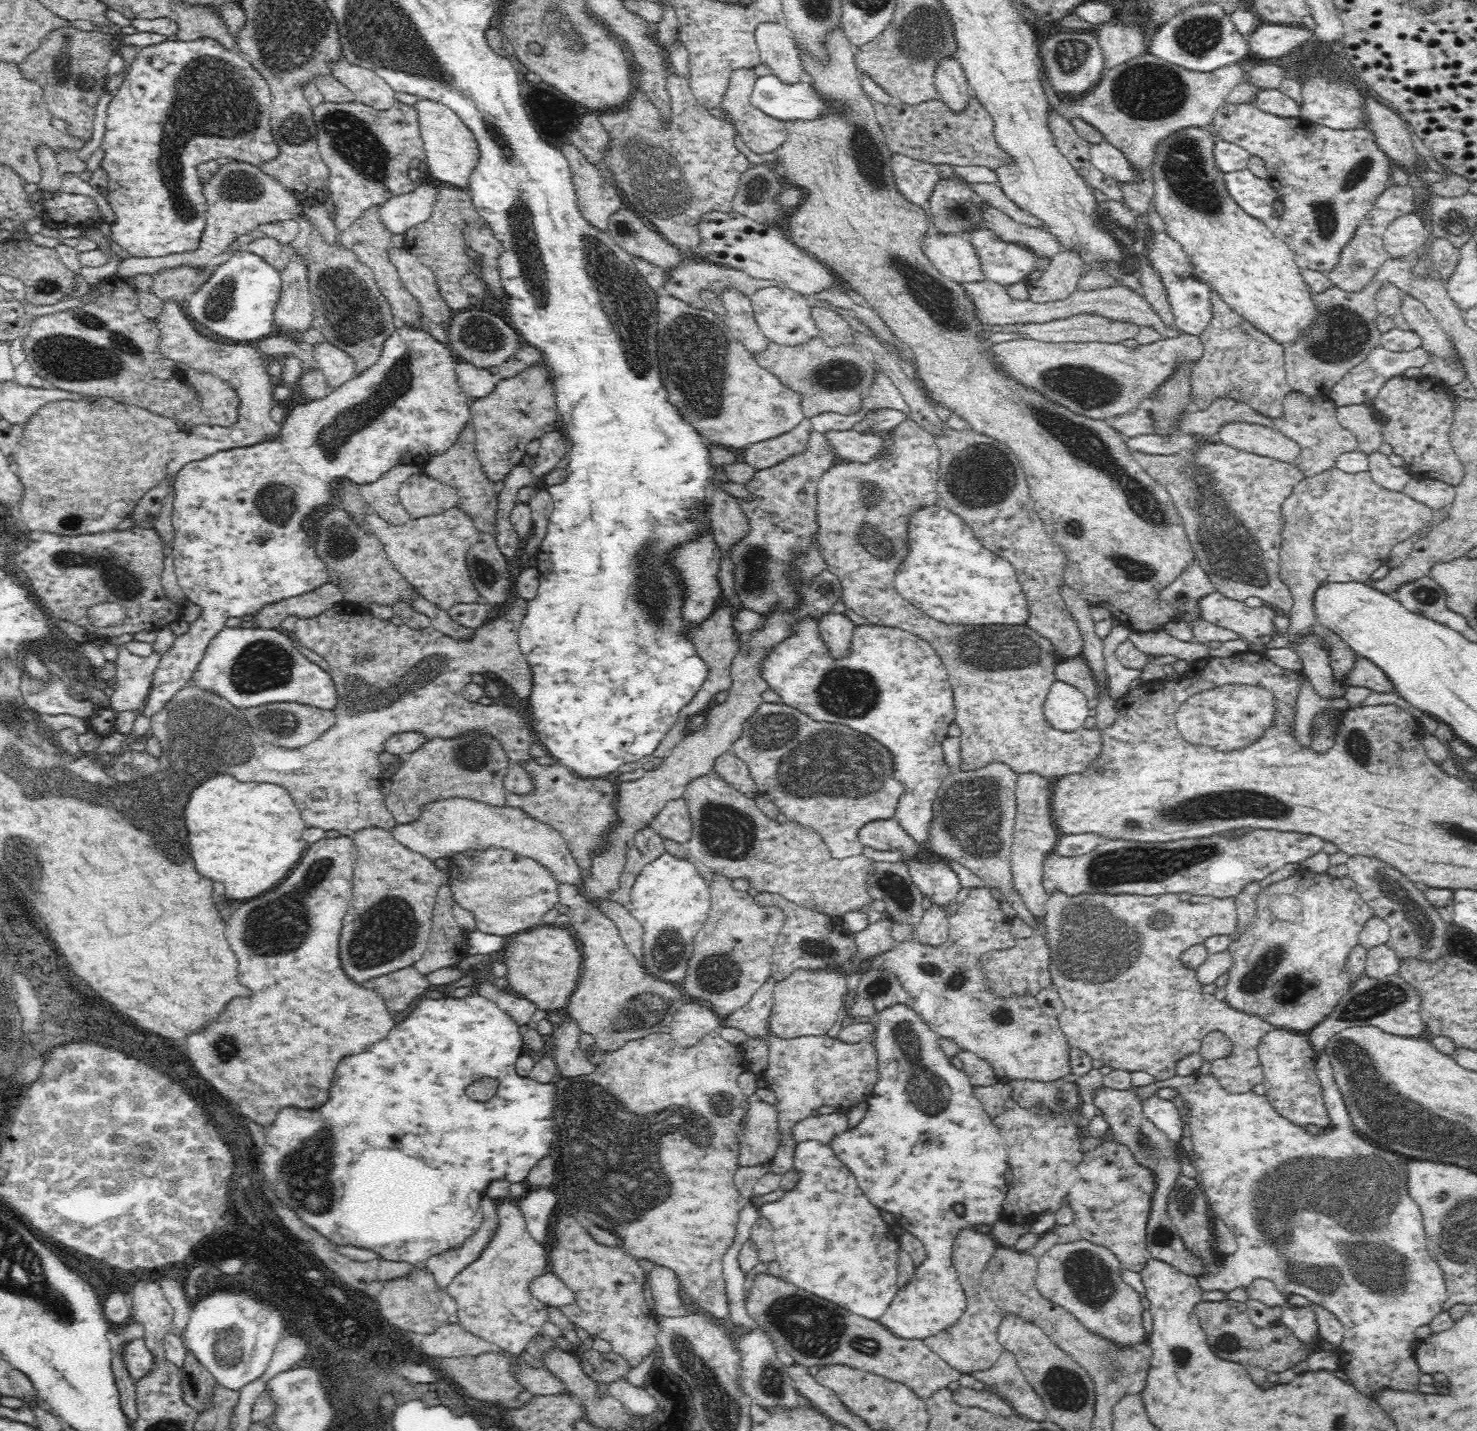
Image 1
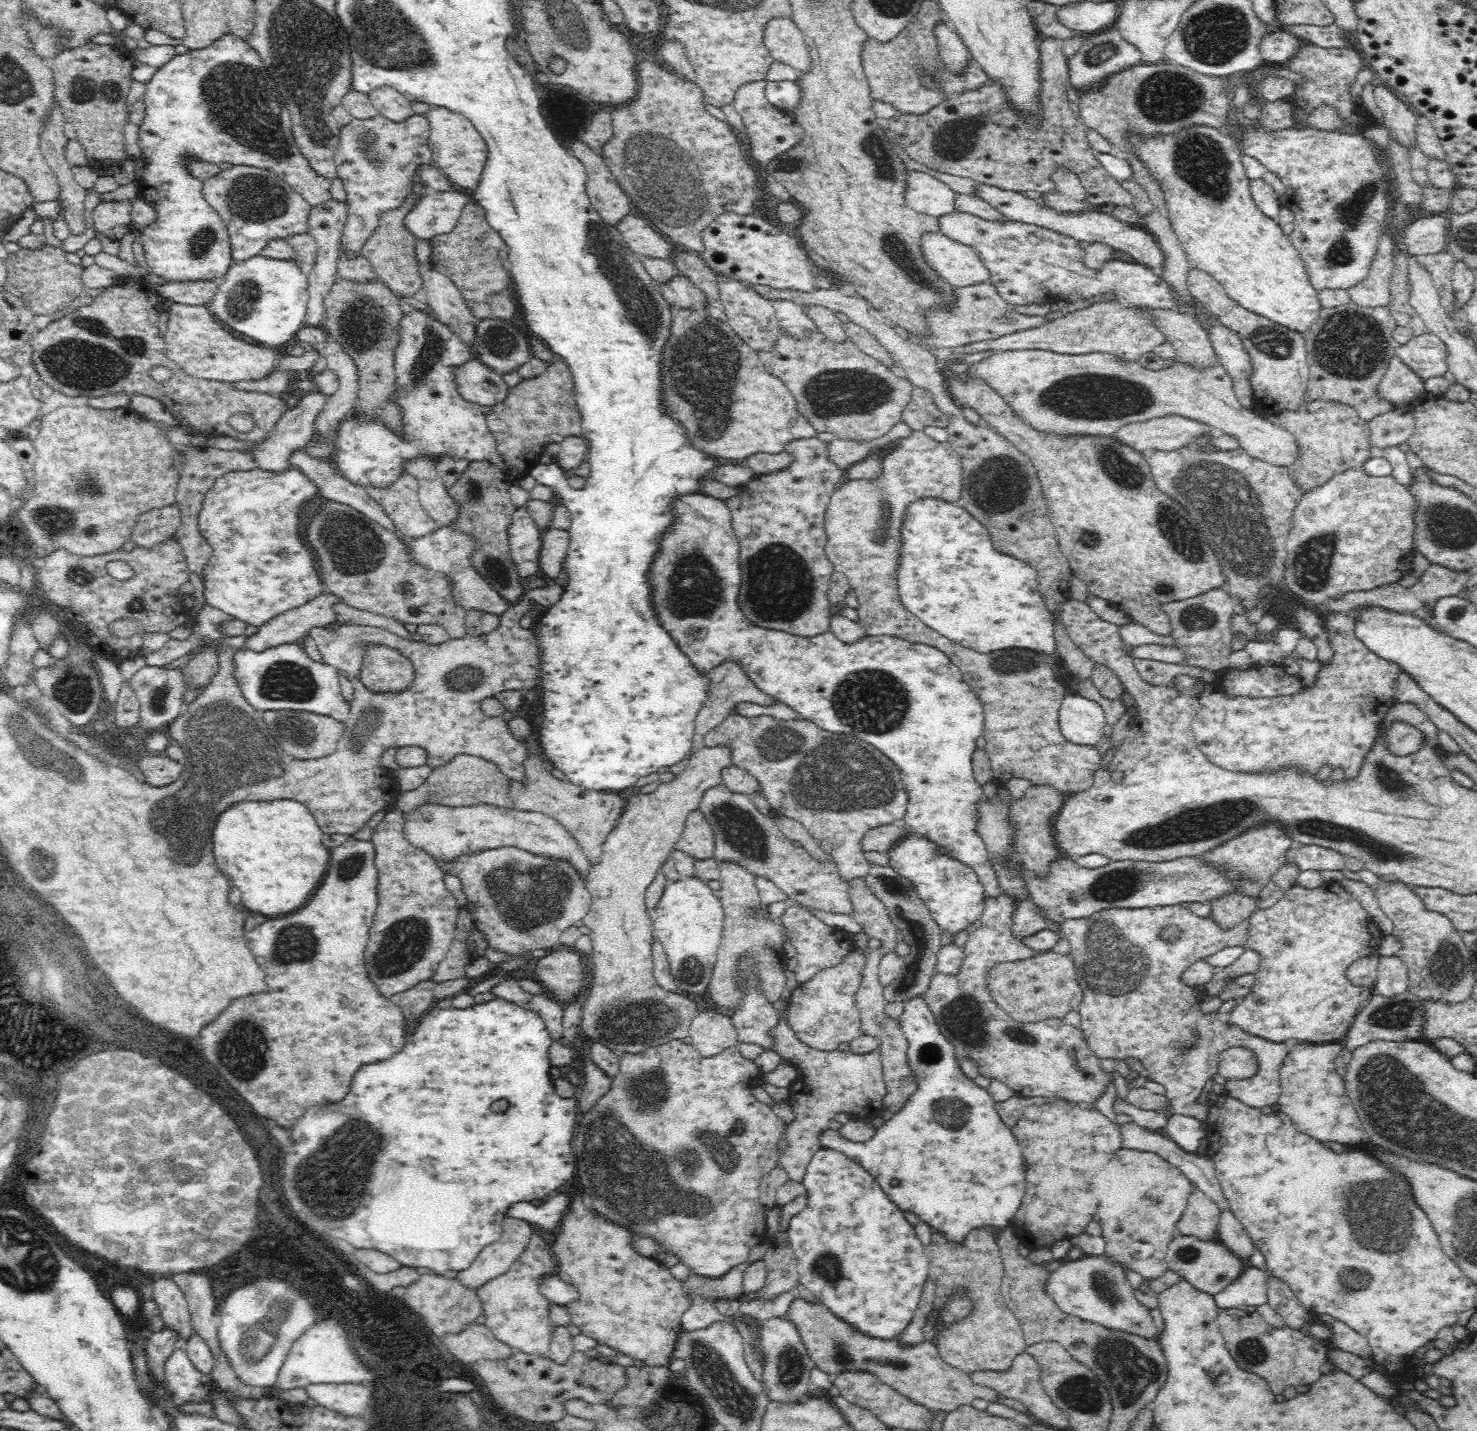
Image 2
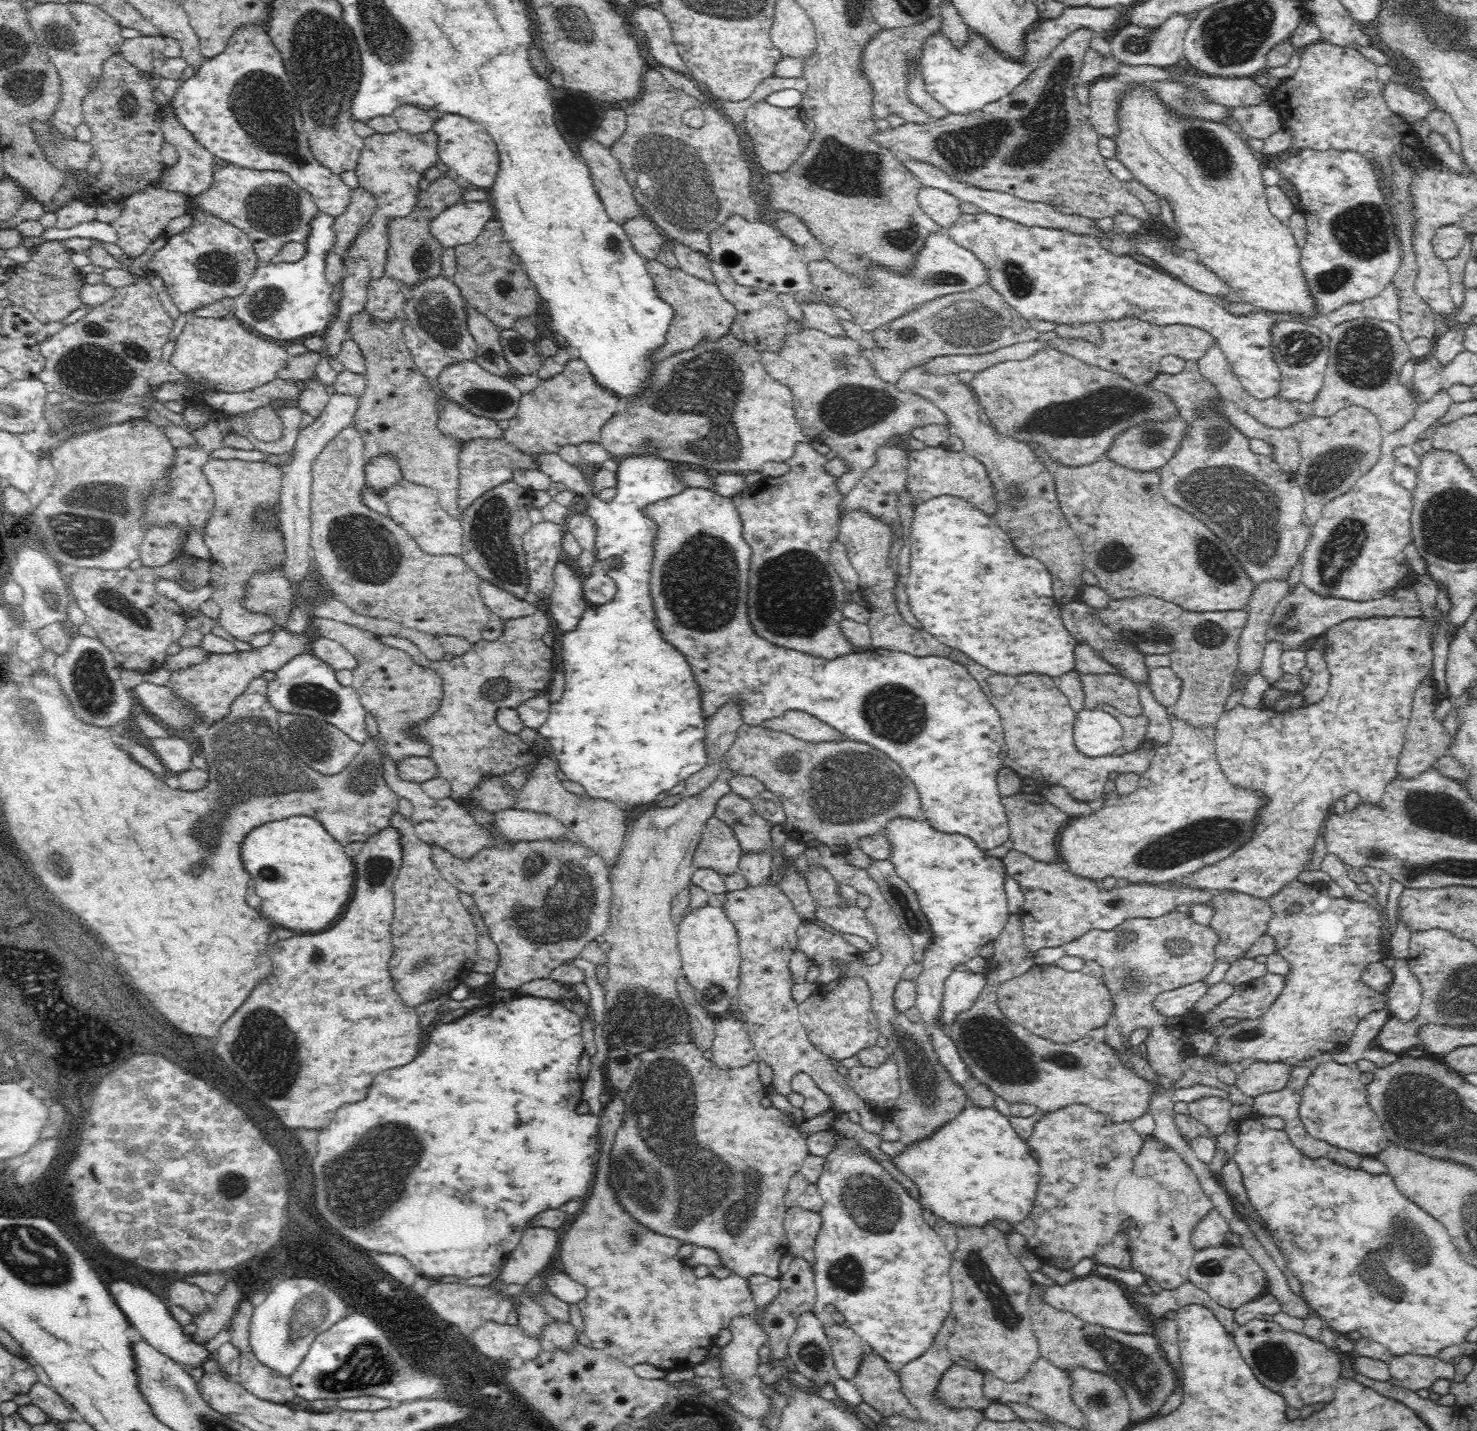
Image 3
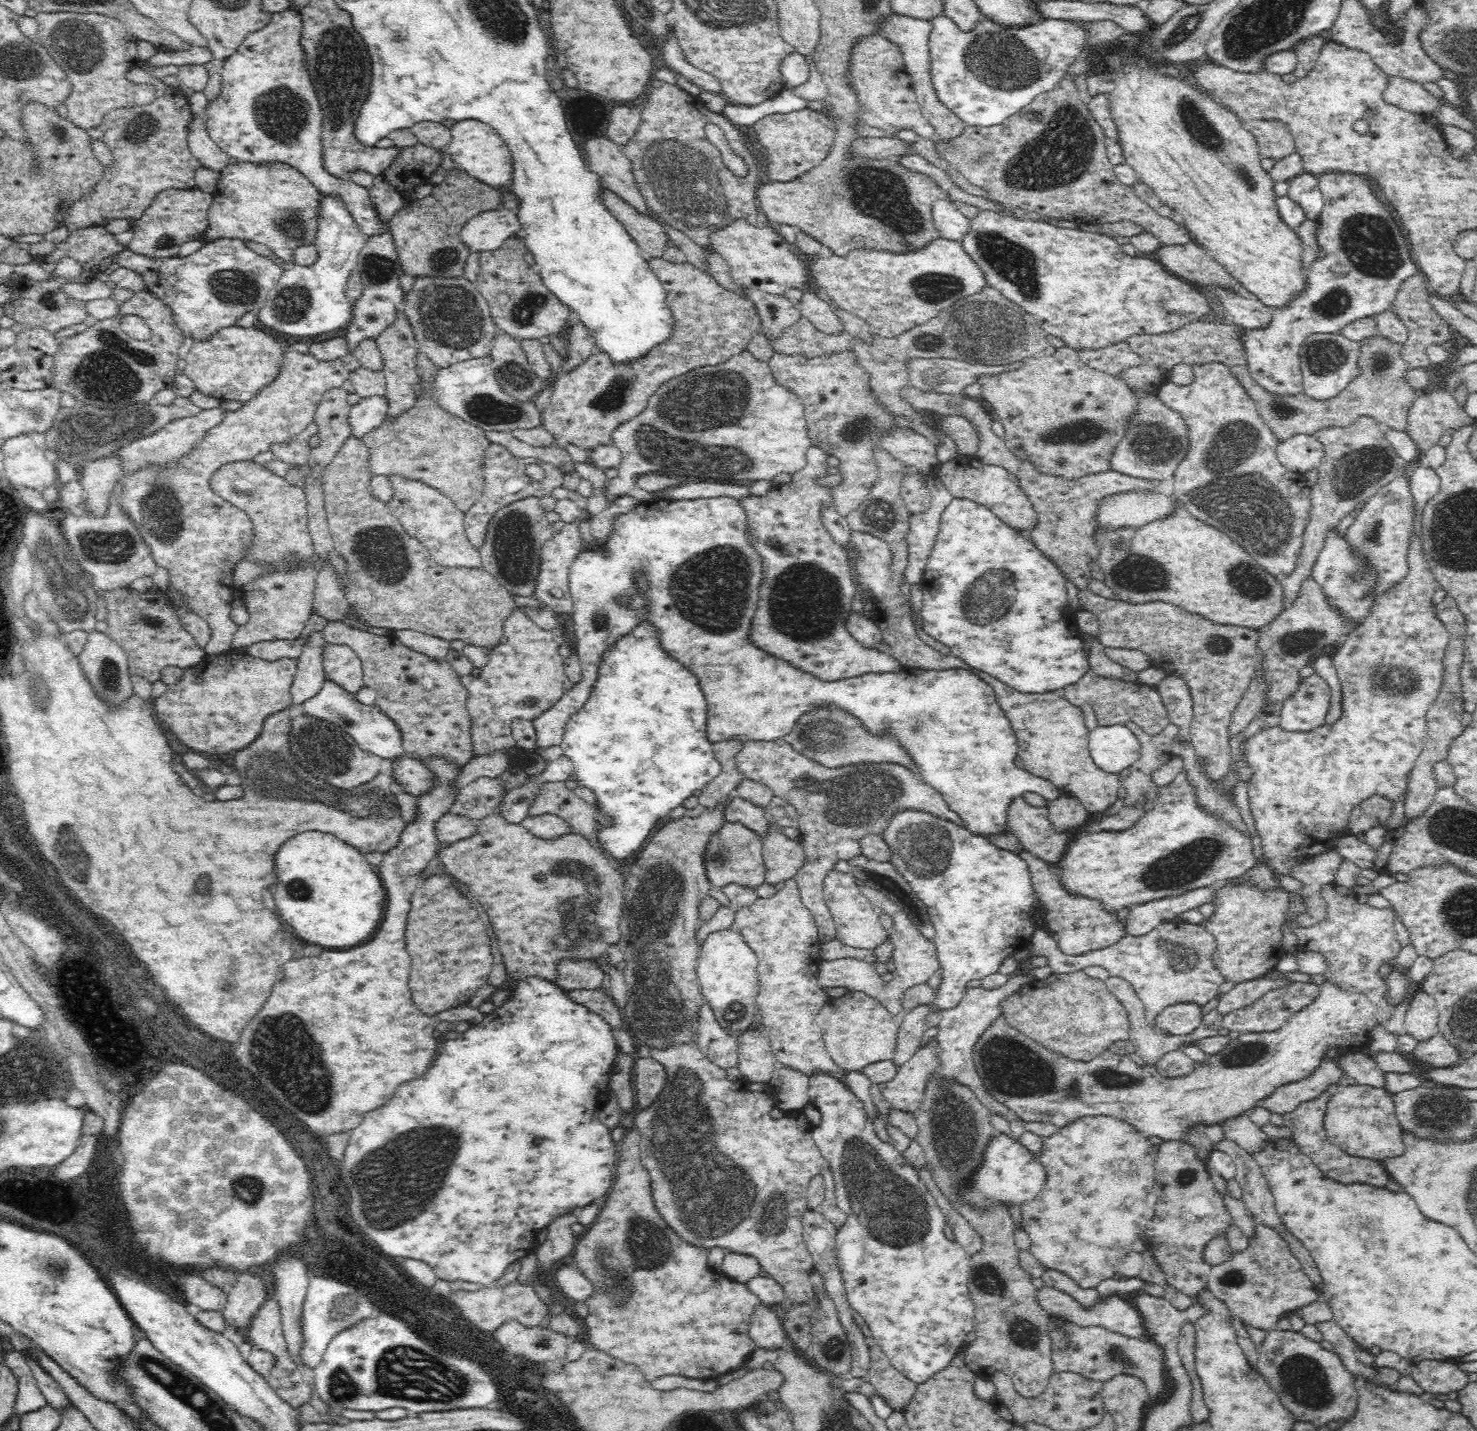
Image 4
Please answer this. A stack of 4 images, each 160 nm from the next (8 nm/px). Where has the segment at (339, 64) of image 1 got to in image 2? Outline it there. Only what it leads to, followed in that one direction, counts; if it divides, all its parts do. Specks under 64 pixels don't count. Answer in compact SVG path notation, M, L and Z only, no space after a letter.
M388 85L372 87L365 95L378 114L393 121L400 121L415 113L410 106L411 101L401 92Z

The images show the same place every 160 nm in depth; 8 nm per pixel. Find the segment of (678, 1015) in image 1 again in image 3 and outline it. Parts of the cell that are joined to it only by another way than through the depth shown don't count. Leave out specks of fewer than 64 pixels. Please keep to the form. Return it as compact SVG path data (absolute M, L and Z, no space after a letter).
M732 1015L715 1017L709 1042L710 1060L720 1068L737 1067L759 1060L743 1023Z

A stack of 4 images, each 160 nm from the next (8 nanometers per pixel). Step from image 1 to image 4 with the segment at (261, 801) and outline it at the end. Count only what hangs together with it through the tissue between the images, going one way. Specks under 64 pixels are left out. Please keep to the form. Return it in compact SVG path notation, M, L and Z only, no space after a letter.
M314 829L296 831L272 852L270 866L275 877L272 898L277 917L301 940L326 949L341 949L370 938L381 917L383 888L362 852Z

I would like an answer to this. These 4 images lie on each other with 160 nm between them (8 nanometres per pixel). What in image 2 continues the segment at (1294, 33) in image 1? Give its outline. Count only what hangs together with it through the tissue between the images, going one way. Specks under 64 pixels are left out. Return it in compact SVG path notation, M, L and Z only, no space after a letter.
M1274 28L1274 31L1263 36L1259 44L1259 51L1264 62L1276 63L1281 66L1306 44L1304 41L1302 37L1294 35L1290 30L1285 30L1285 28L1276 30Z

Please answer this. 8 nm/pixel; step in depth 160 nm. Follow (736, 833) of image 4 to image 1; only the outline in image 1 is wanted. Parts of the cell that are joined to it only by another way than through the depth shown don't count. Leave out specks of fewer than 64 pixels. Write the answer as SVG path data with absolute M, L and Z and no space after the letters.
M683 798L670 799L663 802L657 813L649 820L654 828L664 838L676 842L686 842L691 835L691 818Z

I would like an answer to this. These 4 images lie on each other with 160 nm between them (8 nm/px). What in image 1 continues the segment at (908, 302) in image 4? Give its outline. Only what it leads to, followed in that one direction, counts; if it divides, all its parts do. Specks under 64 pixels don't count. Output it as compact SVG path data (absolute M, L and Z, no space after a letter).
M931 231L922 246L933 267L946 278L963 285L986 280L976 249L964 235Z

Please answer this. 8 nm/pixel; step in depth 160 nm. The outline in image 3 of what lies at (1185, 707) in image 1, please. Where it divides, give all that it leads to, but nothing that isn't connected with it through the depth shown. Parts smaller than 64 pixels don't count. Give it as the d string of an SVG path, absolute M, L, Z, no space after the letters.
M1370 617L1366 620L1357 618L1346 619L1332 626L1329 626L1324 632L1328 644L1323 650L1324 659L1327 663L1329 671L1328 687L1325 693L1314 702L1306 703L1302 708L1292 708L1287 711L1277 711L1273 708L1262 707L1253 708L1245 706L1244 703L1236 704L1232 710L1222 711L1220 718L1216 723L1210 726L1210 738L1217 764L1220 764L1222 772L1226 775L1230 783L1236 786L1256 786L1258 790L1264 792L1267 798L1264 808L1260 810L1259 816L1256 818L1255 829L1252 836L1242 846L1236 847L1227 857L1221 858L1212 864L1201 866L1194 872L1188 873L1182 878L1184 883L1193 887L1206 887L1217 890L1230 890L1248 894L1256 898L1268 899L1275 895L1285 884L1295 880L1305 865L1312 858L1312 851L1316 839L1319 837L1319 828L1324 814L1334 810L1334 804L1341 799L1348 799L1351 795L1359 794L1364 800L1376 801L1380 798L1384 784L1388 784L1392 777L1398 773L1397 756L1401 749L1401 744L1405 741L1403 732L1405 731L1406 722L1410 718L1410 710L1412 710L1412 697L1414 690L1421 685L1422 680L1432 675L1433 670L1433 652L1431 648L1430 629L1424 623L1423 617Z

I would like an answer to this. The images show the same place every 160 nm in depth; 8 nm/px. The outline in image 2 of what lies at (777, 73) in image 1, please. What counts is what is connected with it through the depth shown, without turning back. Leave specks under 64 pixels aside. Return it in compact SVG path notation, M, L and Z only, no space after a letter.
M773 18L763 28L763 45L774 61L801 74L808 72L811 58L801 30L791 18Z

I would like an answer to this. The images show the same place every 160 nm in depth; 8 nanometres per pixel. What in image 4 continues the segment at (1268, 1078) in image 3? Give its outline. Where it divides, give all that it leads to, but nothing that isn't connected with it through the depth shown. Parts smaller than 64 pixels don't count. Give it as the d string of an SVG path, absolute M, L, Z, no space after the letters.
M1327 1056L1305 1077L1274 1087L1271 1093L1259 1100L1259 1105L1272 1113L1284 1114L1284 1111L1293 1109L1303 1100L1328 1094L1331 1085L1339 1084L1342 1076L1344 1076L1342 1068Z

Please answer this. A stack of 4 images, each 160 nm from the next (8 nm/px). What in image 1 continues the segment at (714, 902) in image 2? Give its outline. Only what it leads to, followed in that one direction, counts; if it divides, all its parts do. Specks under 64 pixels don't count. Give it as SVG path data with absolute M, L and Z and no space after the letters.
M664 852L644 864L638 874L634 874L630 888L629 901L624 904L630 914L641 924L644 936L642 943L646 956L656 938L664 938L664 946L686 952L686 958L692 952L692 945L687 941L695 929L705 921L709 904L709 882L696 871L692 860L678 858L676 854Z

